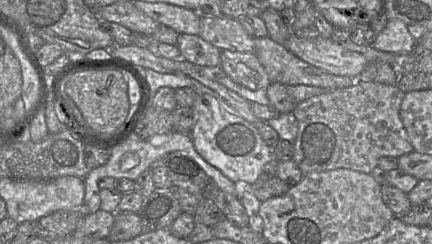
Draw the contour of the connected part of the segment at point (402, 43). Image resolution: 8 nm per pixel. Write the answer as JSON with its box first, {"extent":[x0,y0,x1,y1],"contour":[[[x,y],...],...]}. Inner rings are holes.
{"extent":[372,19,416,56],"contour":[[[390,19],[372,43],[372,47],[397,56],[407,56],[413,51],[416,43],[404,22]]]}

